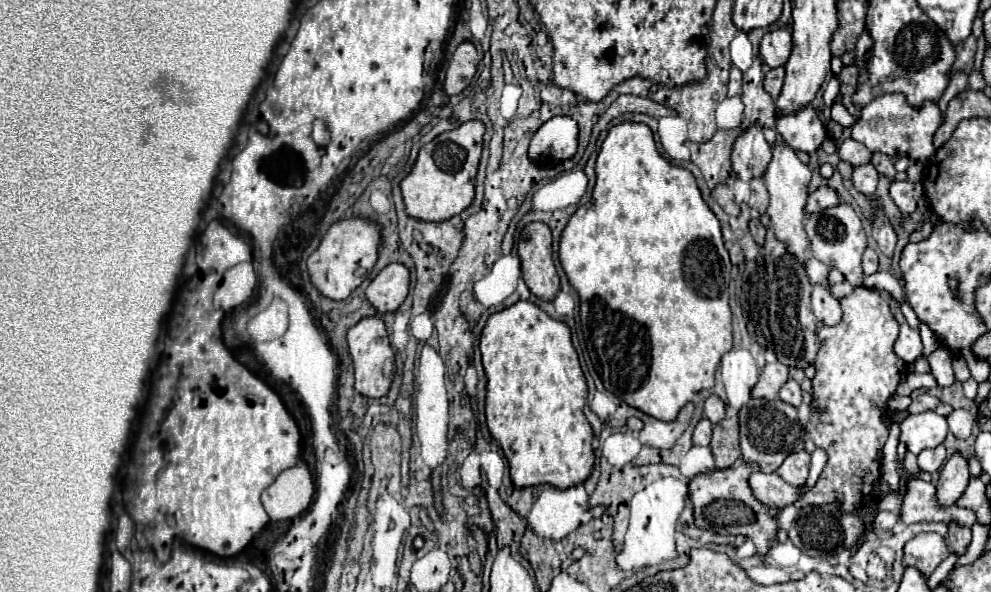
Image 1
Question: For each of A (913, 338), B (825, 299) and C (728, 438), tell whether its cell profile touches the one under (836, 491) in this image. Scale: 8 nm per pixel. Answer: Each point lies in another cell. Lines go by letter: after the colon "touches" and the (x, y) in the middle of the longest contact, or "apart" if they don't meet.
A: touches (893, 347)
B: touches (841, 318)
C: apart

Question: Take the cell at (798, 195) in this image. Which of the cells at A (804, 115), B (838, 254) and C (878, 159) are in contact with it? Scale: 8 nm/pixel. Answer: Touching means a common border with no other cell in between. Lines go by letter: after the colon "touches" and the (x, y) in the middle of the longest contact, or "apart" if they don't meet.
A: touches (789, 145)
B: touches (807, 233)
C: apart

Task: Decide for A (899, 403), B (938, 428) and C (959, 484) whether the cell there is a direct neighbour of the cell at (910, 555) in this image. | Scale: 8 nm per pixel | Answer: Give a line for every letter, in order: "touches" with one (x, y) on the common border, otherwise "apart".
A: apart
B: apart
C: apart

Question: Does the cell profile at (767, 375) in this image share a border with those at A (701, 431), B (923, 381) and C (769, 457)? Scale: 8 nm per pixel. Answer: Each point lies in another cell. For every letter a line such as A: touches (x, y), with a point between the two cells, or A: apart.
A: apart
B: apart
C: touches (765, 398)

